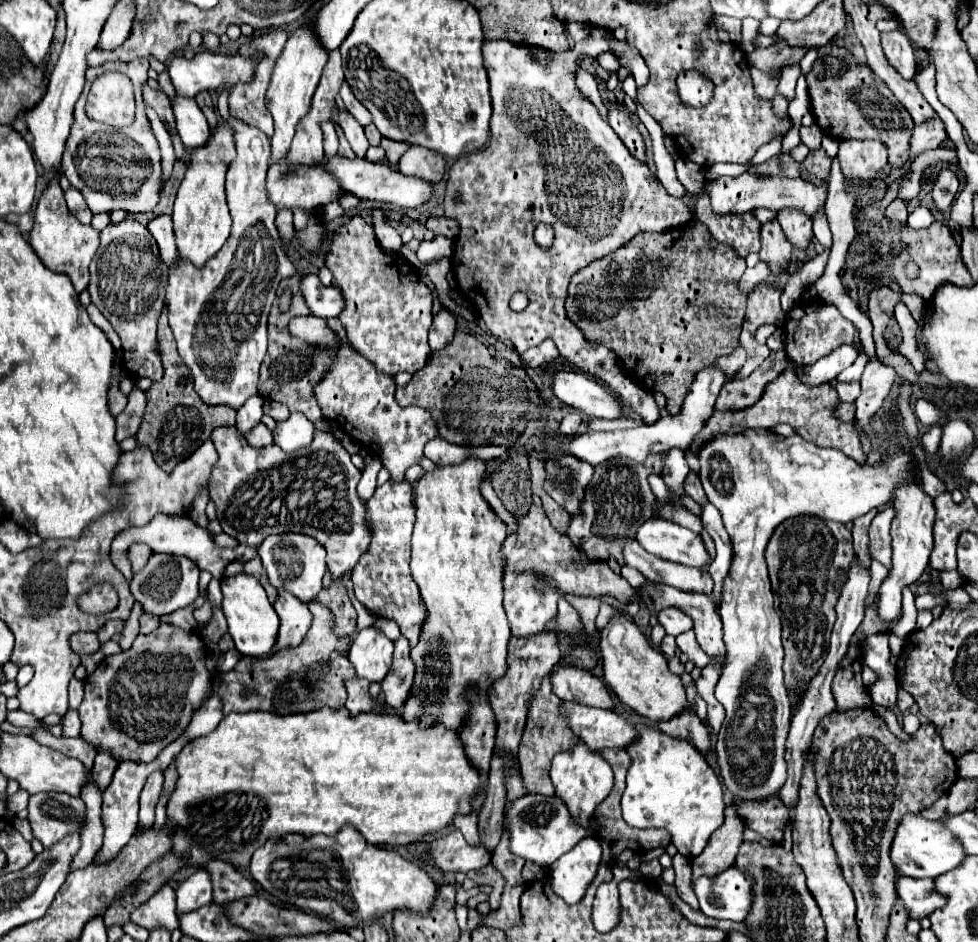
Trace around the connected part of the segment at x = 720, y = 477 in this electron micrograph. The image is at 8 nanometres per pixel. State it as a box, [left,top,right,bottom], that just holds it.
[699,430,923,800]

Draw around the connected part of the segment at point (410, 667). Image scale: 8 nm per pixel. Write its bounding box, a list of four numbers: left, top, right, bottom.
[381,638,415,710]

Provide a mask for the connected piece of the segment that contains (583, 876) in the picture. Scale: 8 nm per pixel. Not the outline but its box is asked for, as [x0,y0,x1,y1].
[549,838,601,906]

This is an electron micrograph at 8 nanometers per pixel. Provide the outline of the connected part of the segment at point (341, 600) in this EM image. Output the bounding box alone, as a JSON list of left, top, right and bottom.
[317,574,357,638]

